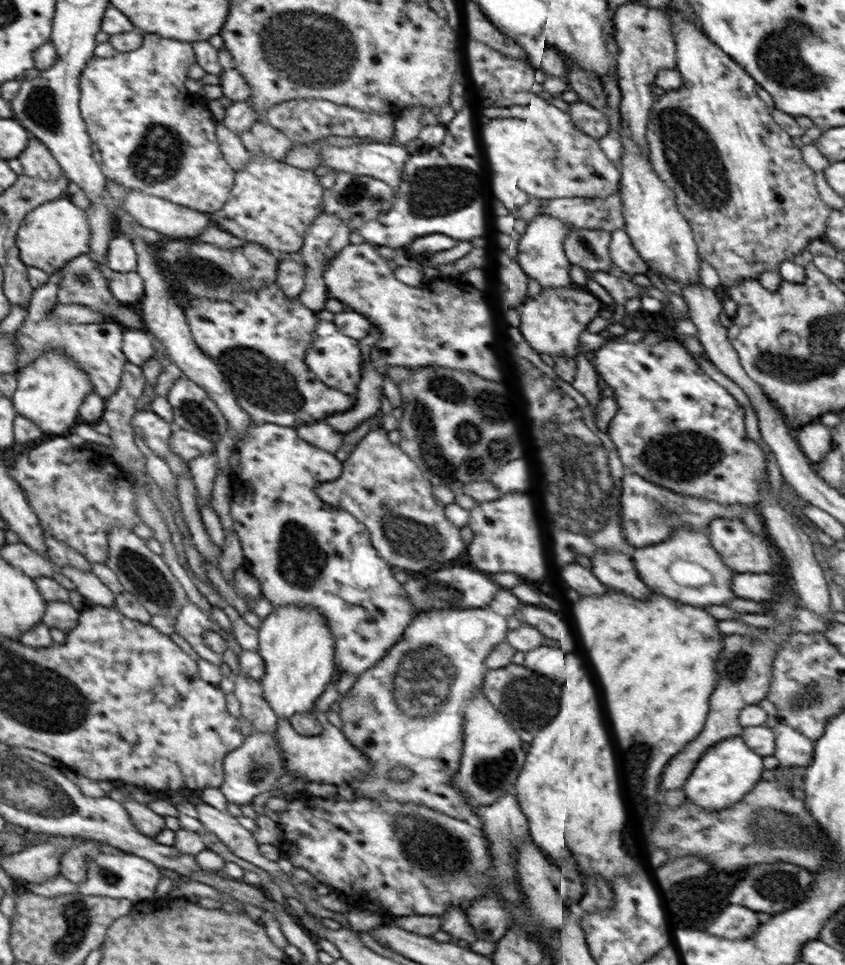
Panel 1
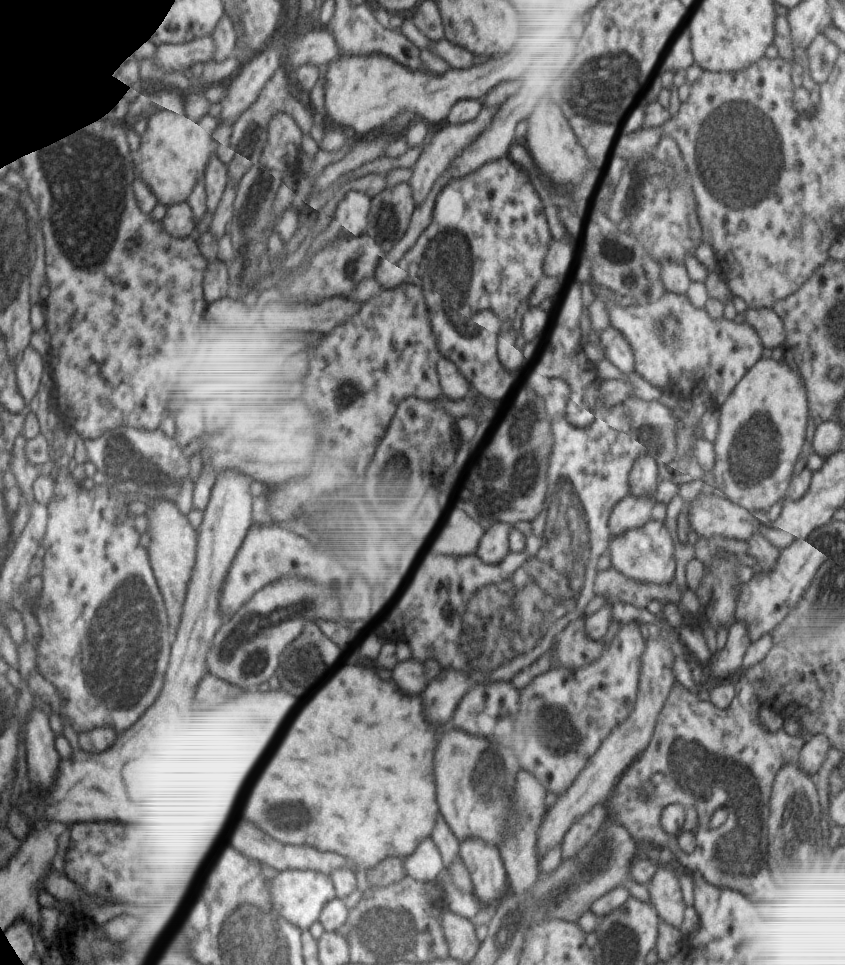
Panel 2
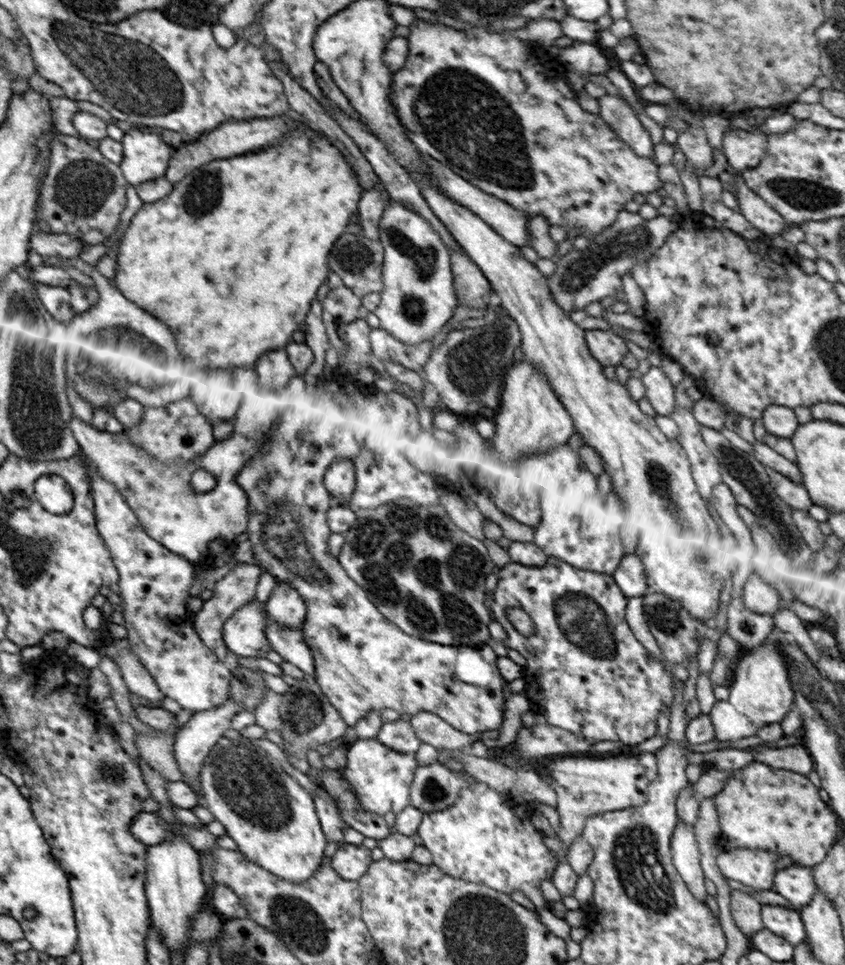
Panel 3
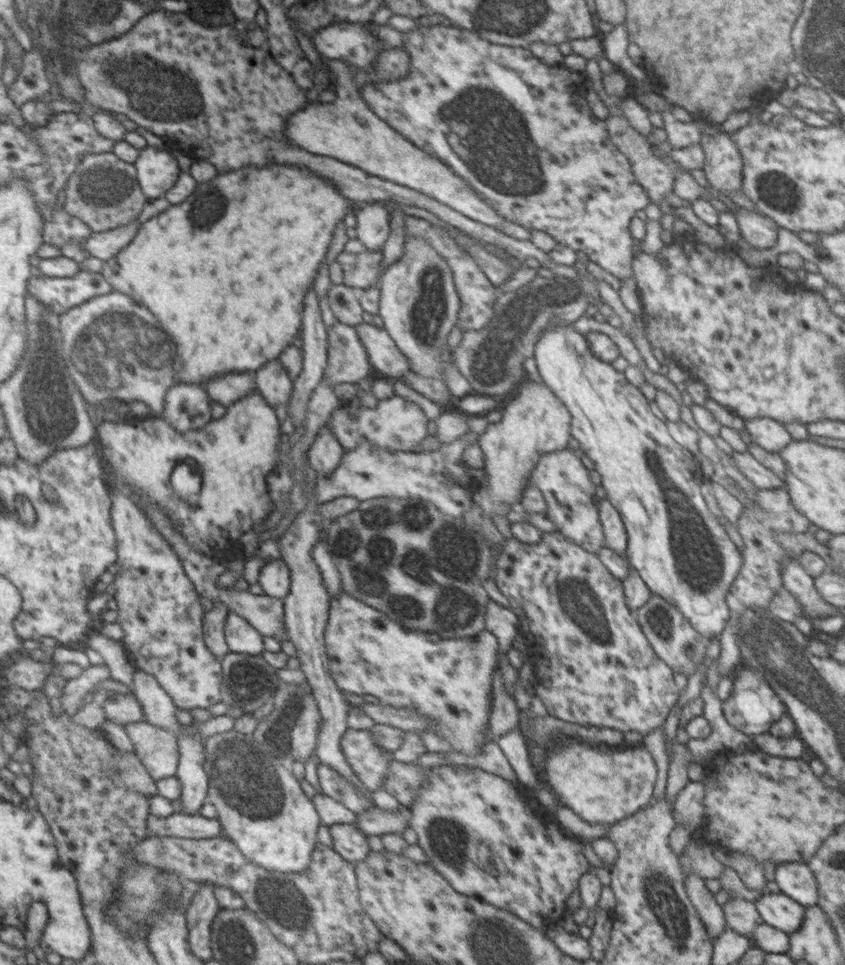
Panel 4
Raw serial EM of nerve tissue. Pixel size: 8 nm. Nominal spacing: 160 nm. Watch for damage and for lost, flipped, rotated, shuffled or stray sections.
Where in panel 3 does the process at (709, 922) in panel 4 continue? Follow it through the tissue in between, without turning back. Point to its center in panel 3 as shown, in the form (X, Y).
(685, 852)

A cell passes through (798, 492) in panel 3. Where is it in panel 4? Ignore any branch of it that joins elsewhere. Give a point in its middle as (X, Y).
(762, 556)

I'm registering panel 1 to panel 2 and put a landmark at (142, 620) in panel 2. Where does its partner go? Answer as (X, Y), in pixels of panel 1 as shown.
(413, 820)

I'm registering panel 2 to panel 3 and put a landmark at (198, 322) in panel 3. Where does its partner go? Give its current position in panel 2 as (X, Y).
(427, 755)

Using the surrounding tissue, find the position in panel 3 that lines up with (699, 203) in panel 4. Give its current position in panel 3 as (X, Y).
(703, 197)

